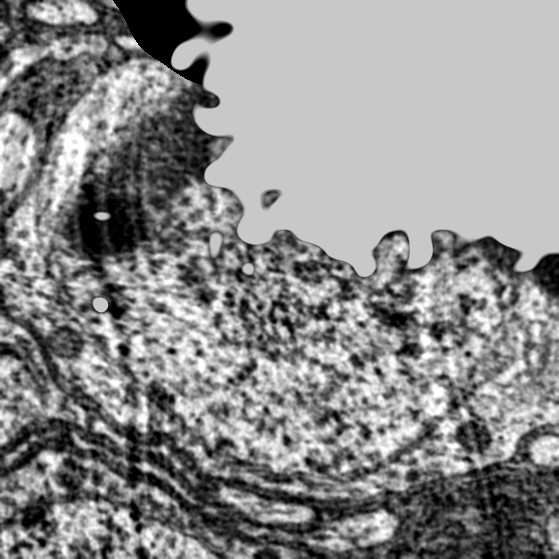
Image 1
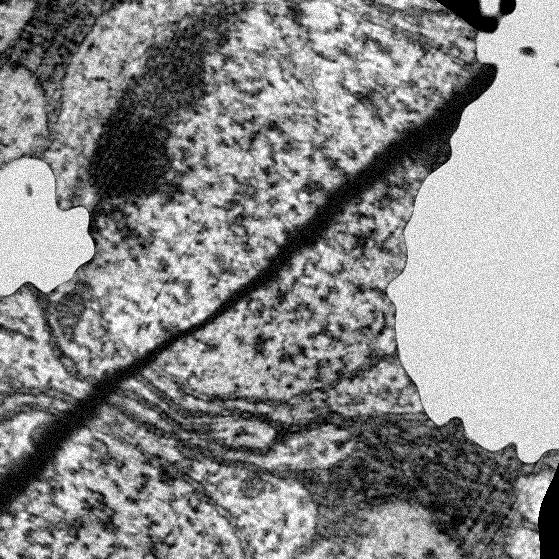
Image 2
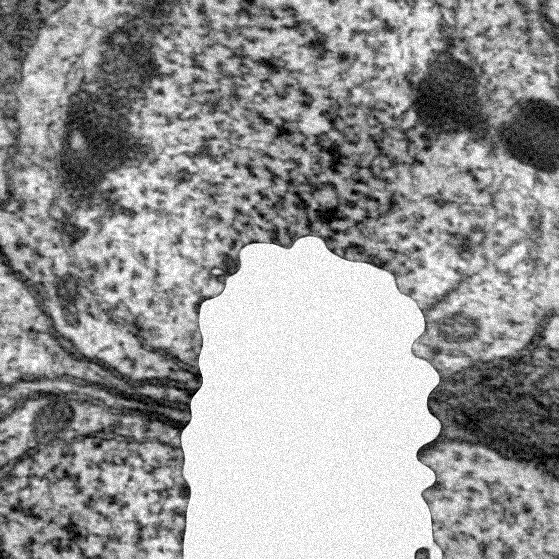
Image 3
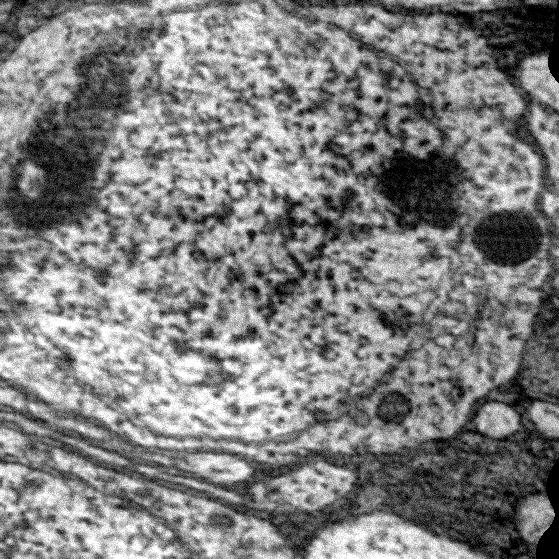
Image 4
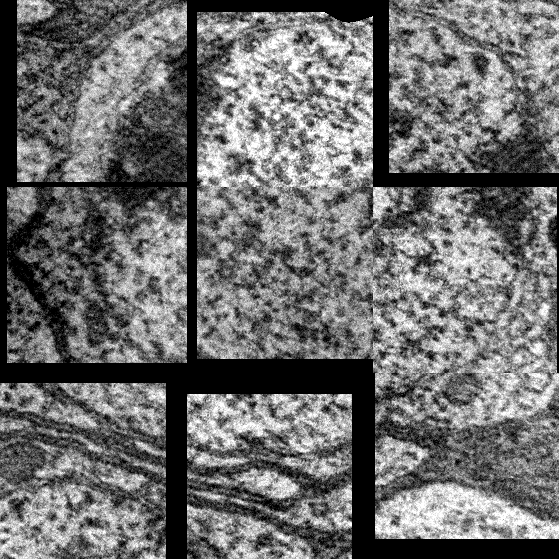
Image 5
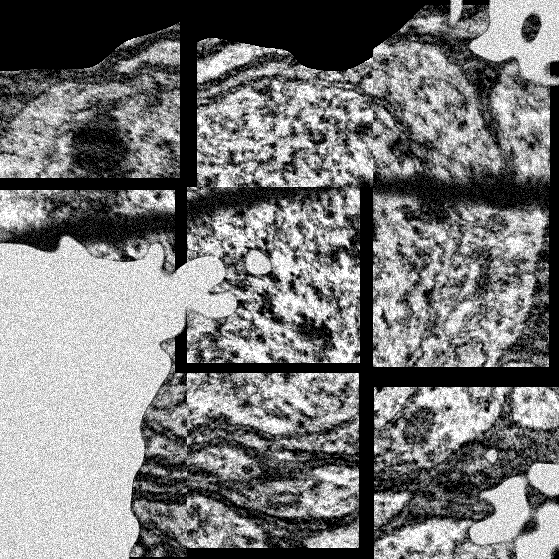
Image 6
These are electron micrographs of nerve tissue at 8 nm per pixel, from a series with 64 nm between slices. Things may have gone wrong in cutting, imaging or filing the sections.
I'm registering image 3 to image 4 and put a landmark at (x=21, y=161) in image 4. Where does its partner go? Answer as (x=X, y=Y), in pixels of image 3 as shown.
(x=65, y=125)

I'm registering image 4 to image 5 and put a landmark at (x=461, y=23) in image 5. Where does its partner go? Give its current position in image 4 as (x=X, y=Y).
(x=369, y=34)

